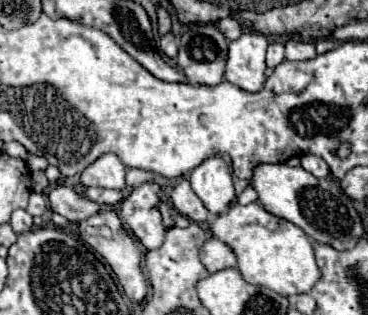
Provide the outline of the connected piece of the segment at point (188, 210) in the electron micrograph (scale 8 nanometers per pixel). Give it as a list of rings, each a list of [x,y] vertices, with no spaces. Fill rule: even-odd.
[[[183,178],[171,192],[171,202],[177,208],[179,214],[187,216],[193,222],[205,222],[209,220],[209,212],[203,206],[203,202],[197,198],[197,194],[191,190],[191,184],[187,178]]]

